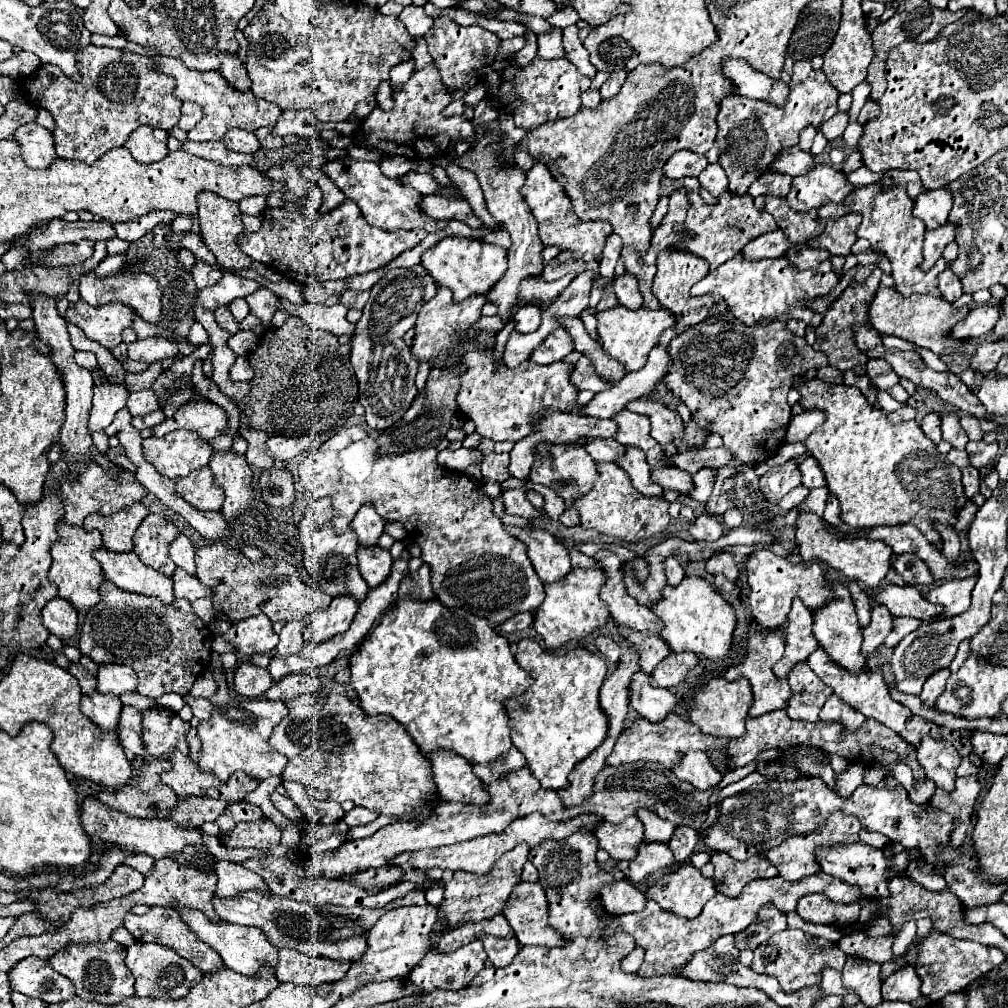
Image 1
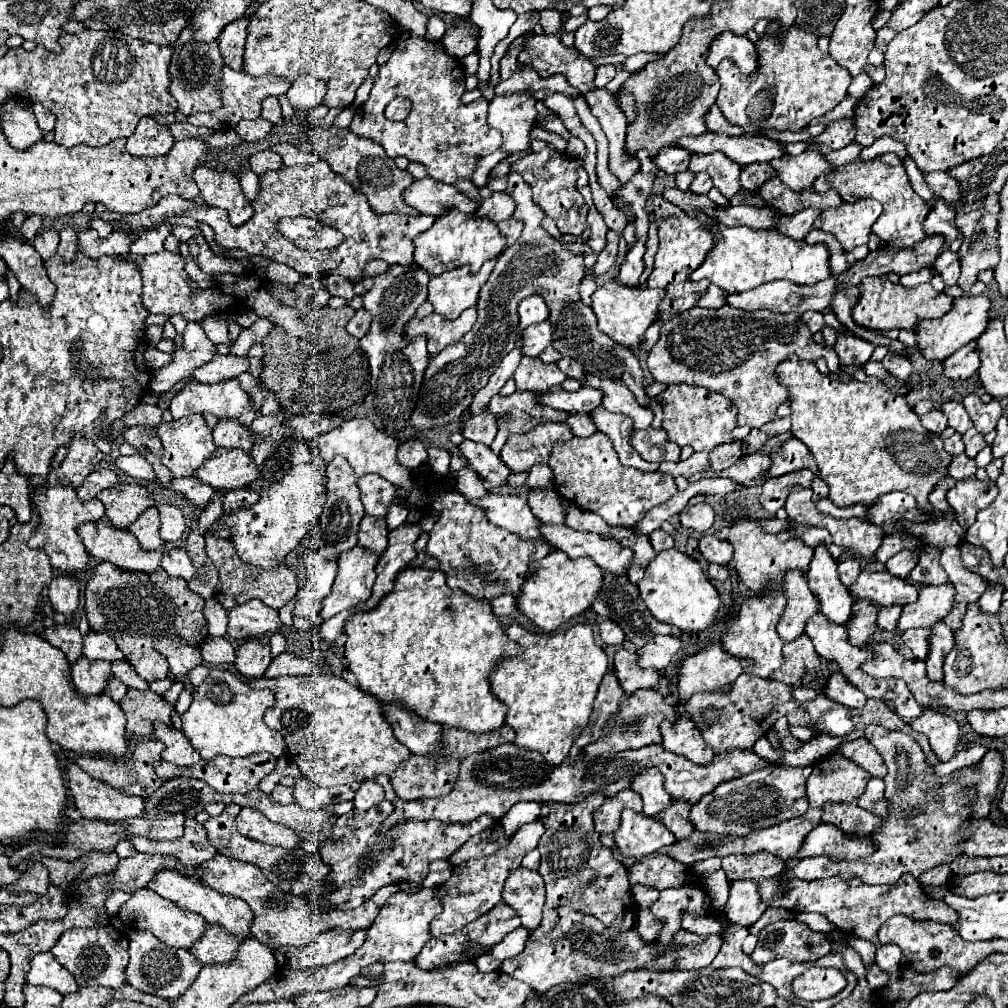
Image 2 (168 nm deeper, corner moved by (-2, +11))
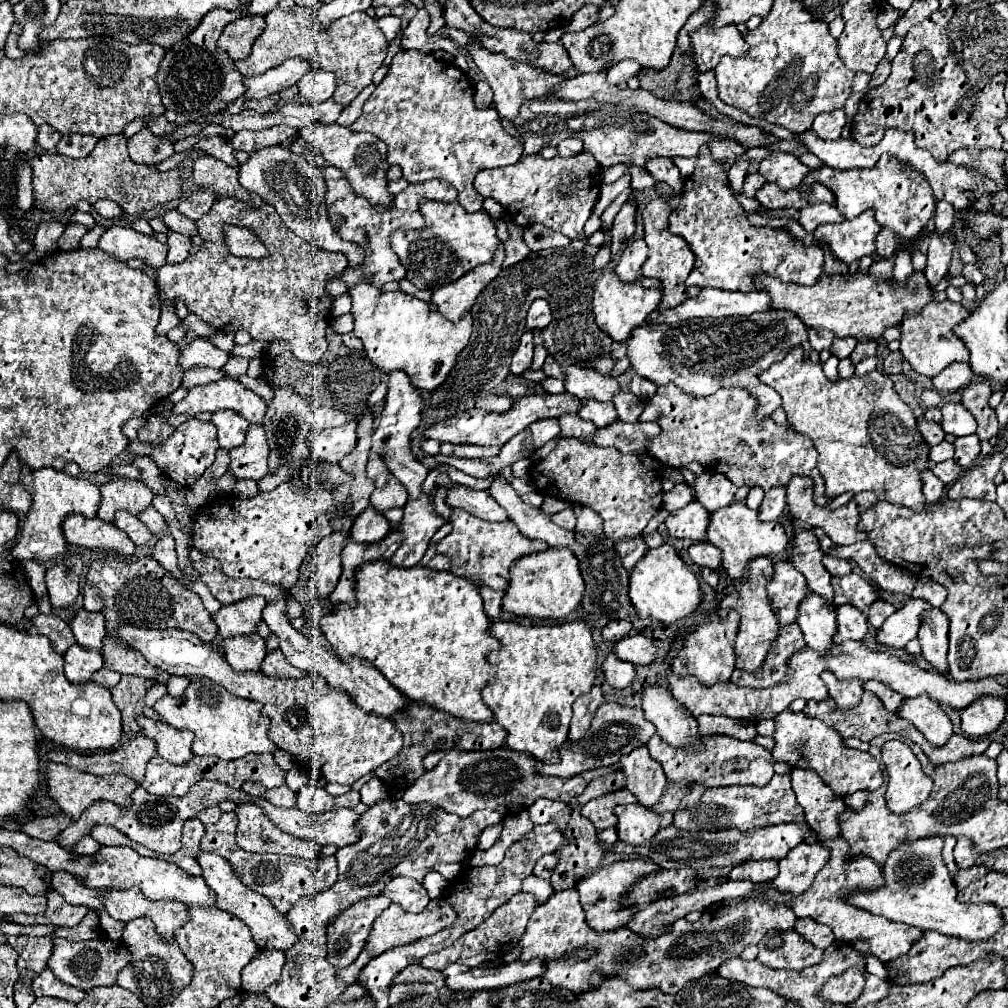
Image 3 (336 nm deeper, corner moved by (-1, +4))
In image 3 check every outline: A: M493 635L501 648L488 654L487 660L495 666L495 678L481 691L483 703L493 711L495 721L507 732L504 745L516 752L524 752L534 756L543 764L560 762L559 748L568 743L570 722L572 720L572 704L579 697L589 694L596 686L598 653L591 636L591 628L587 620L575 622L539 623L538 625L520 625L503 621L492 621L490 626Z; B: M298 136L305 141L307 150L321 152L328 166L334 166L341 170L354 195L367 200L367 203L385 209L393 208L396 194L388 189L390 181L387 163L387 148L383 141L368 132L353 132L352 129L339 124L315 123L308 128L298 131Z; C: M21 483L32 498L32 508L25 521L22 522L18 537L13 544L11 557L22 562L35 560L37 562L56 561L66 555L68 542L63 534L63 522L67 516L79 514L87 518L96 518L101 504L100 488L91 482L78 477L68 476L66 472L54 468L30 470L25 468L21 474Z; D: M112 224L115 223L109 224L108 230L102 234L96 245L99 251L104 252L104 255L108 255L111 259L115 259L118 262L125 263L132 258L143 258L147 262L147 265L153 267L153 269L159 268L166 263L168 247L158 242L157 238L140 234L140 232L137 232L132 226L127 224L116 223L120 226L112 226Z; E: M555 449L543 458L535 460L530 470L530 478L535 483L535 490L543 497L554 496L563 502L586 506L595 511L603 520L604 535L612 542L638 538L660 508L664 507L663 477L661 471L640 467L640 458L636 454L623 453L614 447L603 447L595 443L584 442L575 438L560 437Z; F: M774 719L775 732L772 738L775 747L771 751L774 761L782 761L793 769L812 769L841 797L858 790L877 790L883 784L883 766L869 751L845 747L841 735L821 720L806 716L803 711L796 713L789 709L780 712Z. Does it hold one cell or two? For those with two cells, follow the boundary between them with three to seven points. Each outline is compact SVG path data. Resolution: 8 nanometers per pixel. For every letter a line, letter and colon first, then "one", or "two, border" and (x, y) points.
A: one
B: one
C: one
D: one
E: one
F: one

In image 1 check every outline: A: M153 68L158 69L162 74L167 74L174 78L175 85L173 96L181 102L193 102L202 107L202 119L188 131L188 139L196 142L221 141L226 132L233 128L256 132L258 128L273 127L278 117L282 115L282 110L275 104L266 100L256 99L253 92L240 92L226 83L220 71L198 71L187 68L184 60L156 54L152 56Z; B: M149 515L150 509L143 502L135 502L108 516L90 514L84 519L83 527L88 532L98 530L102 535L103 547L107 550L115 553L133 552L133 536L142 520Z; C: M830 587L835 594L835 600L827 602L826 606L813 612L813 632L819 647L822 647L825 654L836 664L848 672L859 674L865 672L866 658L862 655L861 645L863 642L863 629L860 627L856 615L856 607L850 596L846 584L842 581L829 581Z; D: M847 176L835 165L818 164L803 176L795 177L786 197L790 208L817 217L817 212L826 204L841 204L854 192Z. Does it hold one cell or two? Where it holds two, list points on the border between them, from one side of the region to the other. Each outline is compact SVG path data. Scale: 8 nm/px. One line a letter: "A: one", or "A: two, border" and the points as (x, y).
A: one
B: one
C: one
D: one

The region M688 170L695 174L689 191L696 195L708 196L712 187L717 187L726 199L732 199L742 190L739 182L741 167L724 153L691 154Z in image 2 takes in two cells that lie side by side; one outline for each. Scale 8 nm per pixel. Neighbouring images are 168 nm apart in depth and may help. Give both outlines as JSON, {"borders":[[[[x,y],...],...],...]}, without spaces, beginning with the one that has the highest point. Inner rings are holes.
{"borders":[[[[724,153],[691,154],[688,170],[692,173],[705,172],[711,176],[714,187],[717,187],[726,199],[732,199],[742,190],[739,176],[741,167],[725,157]]],[[[698,172],[695,173],[695,177],[690,184],[689,191],[691,191],[691,193],[695,193],[696,195],[708,196],[708,192],[711,191],[712,187],[714,187],[714,184],[711,176],[705,172]]]]}

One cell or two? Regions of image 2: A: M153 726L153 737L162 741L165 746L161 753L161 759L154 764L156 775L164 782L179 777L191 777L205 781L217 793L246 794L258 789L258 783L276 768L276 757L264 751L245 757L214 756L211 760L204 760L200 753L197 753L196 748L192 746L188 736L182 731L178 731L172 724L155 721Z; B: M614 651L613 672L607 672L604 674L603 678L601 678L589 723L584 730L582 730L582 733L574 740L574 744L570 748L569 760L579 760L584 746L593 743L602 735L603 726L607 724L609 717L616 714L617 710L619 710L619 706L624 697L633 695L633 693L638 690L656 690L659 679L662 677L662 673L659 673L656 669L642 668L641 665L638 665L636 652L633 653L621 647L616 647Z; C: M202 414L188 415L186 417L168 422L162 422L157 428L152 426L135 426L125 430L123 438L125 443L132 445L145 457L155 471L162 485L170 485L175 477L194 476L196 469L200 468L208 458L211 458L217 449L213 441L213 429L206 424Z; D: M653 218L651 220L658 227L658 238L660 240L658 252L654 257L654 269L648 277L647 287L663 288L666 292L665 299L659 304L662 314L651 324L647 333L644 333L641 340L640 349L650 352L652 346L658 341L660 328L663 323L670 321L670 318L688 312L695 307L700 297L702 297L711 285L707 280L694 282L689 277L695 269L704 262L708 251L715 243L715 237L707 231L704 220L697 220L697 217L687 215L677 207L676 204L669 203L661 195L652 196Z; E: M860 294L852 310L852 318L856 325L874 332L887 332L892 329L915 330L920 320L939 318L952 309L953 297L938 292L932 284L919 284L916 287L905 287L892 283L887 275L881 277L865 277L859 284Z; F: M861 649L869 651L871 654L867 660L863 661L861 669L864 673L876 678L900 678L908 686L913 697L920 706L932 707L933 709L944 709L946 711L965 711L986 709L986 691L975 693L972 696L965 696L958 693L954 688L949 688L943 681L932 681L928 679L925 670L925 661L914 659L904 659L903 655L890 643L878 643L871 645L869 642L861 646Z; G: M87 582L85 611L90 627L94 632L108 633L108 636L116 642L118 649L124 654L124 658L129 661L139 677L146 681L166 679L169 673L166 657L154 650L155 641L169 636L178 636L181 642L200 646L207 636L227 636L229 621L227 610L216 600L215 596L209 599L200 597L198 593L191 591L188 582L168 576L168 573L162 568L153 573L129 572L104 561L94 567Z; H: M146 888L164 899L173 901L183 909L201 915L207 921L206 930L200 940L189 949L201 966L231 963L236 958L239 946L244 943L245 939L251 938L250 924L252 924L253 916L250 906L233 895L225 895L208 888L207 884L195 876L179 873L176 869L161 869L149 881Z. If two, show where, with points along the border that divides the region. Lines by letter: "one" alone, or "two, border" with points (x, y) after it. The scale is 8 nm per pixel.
A: two, border (161, 758), (180, 767), (206, 762)
B: two, border (614, 672), (617, 683), (626, 695)
C: two, border (157, 428), (156, 434), (160, 440), (162, 463), (174, 477)
D: one
E: one
F: one
G: two, border (205, 599), (202, 613), (209, 635)
H: two, border (207, 924), (219, 924), (244, 939)

